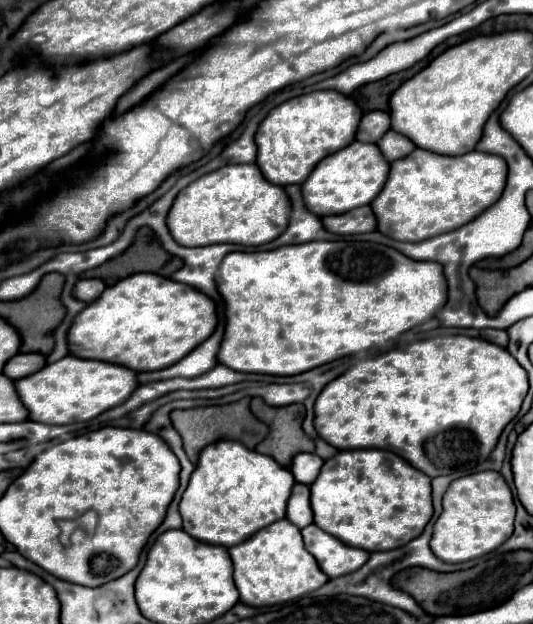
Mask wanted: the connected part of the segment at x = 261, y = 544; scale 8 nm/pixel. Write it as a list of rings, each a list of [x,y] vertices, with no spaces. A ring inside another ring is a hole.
[[[286,518],[262,528],[246,542],[232,546],[230,556],[234,562],[234,582],[240,592],[240,602],[248,606],[260,608],[294,601],[328,582],[328,576],[318,568],[314,556],[306,552],[300,528]],[[288,570],[292,570],[292,576],[286,576]]]

